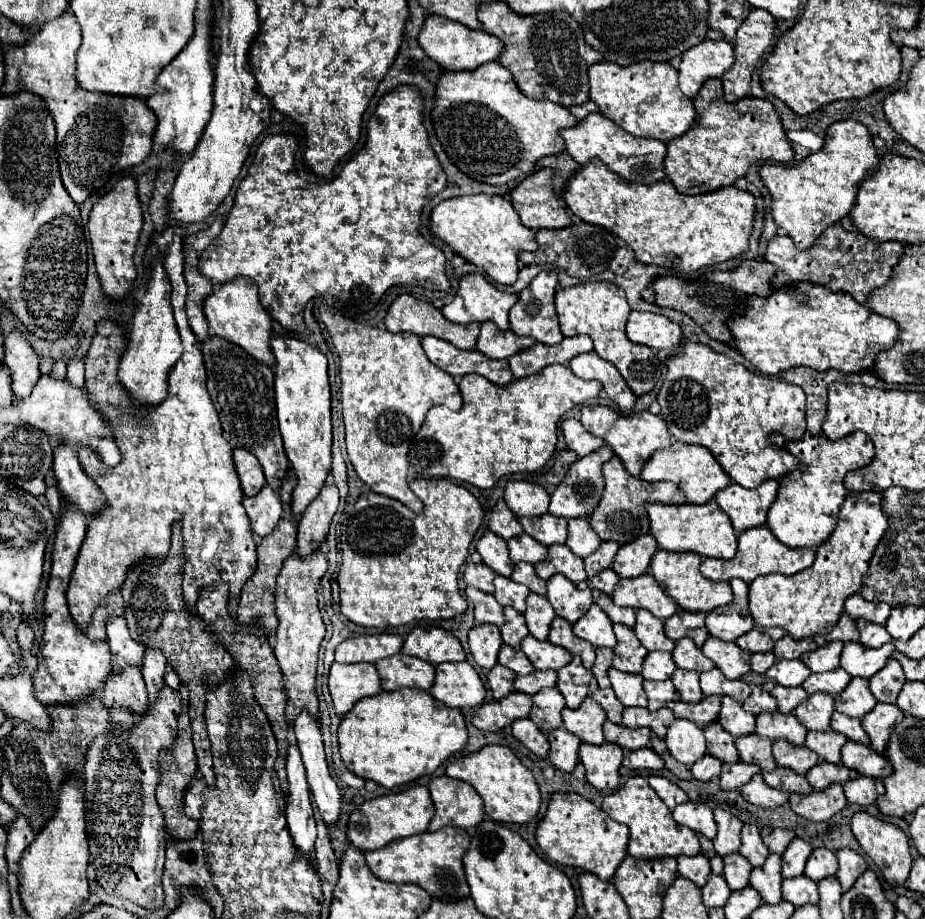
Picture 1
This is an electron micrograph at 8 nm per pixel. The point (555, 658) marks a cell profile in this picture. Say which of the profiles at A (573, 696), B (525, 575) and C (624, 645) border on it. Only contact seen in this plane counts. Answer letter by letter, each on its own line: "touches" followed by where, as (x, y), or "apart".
A: touches (566, 664)
B: apart
C: apart

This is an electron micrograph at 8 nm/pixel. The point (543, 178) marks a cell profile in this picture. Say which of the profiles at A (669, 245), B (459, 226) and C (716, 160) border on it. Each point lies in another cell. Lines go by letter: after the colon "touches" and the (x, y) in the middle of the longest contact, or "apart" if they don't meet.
A: touches (565, 204)
B: touches (518, 216)
C: apart

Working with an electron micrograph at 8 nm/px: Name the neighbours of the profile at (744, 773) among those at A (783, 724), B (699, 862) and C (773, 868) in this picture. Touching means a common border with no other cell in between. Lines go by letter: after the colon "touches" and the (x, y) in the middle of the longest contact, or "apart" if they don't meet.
A: apart
B: apart
C: apart

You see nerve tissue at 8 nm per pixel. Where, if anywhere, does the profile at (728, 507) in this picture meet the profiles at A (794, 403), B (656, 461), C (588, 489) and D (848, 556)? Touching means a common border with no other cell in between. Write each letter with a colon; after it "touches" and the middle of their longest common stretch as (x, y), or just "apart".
A: touches (756, 486)
B: touches (720, 490)
C: apart
D: apart

